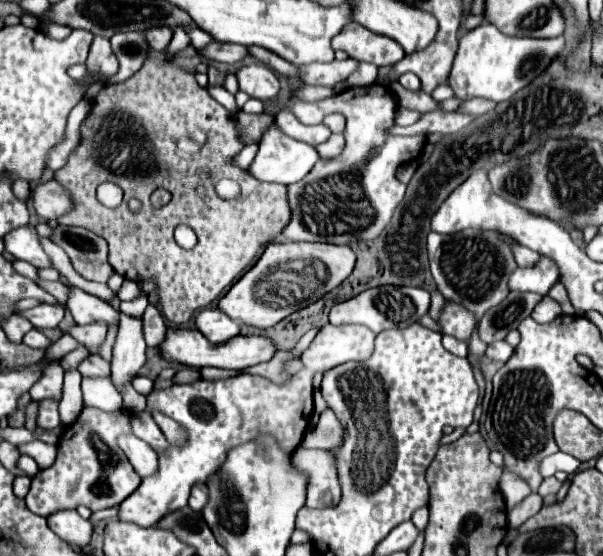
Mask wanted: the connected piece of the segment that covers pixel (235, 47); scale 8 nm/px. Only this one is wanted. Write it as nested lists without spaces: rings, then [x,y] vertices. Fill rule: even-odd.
[[[214,40],[206,50],[202,50],[202,56],[224,64],[238,64],[242,62],[242,58],[248,56],[248,50],[240,44],[222,44]]]

